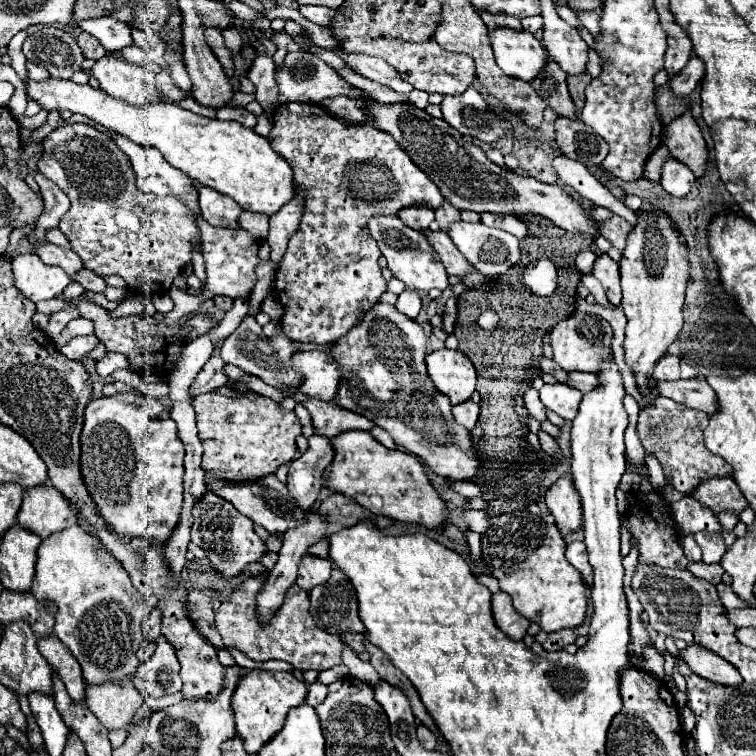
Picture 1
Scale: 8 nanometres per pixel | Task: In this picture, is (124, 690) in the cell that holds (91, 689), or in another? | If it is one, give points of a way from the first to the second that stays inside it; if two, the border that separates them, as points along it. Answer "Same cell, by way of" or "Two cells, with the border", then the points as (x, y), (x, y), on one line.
Same cell, by way of (109, 693)

